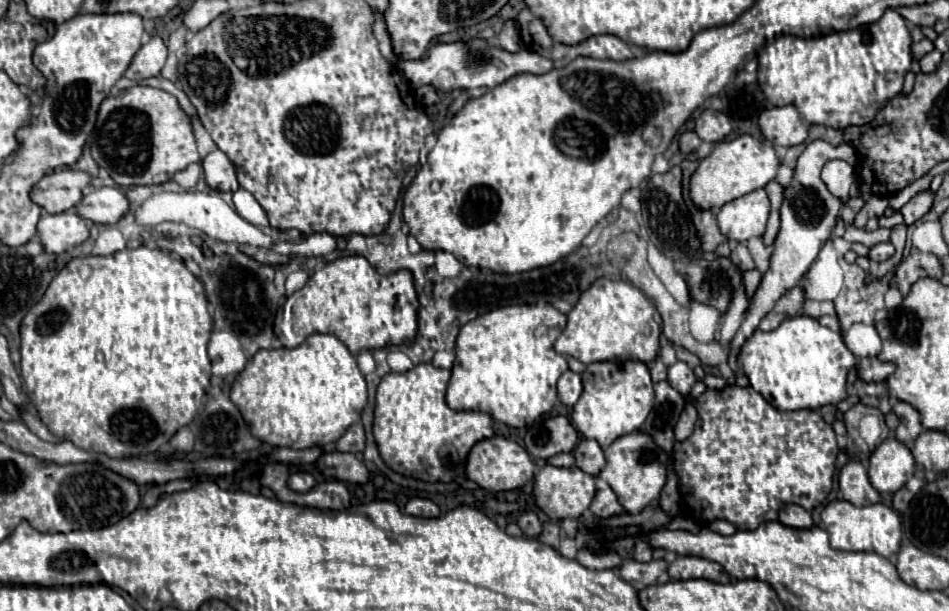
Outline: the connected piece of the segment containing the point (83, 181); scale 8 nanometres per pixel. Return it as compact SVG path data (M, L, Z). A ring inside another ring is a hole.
M61 169L45 175L31 191L31 197L47 213L61 213L75 207L83 199L85 189L91 189L89 173Z

